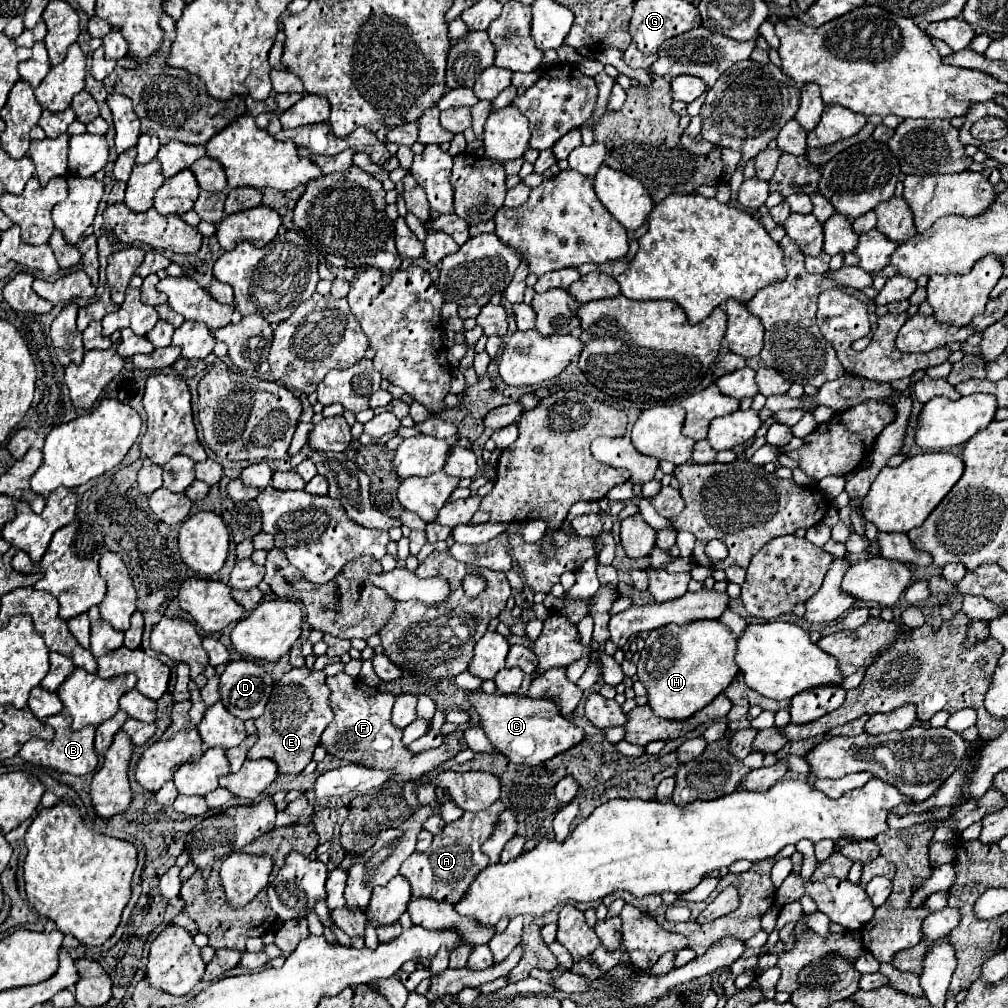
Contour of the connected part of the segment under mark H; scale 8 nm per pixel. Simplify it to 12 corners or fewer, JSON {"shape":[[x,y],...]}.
{"shape":[[720,620],[652,630],[638,678],[654,714],[690,718],[738,674]]}

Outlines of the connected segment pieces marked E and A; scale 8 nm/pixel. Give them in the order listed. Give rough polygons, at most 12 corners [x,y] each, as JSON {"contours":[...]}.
{"contours":[[[324,670],[274,684],[248,758],[300,774],[334,718]],[[506,806],[464,812],[410,854],[412,898],[456,904],[488,866],[482,840]]]}

